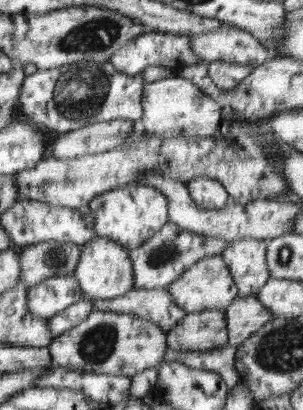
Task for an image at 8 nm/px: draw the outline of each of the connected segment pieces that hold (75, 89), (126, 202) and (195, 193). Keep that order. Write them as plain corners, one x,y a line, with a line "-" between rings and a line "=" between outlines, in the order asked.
80,61
71,65
44,70
38,68
36,72
24,77
20,94
18,94
18,119
36,123
51,139
54,134
70,132
84,128
97,122
109,121
122,117
136,122
143,115
141,96
143,93
143,76
128,76
118,72
110,62
=
129,182
114,190
97,195
84,208
94,219
94,236
116,242
129,252
152,238
169,221
169,206
165,194
144,183
=
196,177
186,182
185,185
194,202
201,208
222,208
230,201
230,196
222,183
213,178

